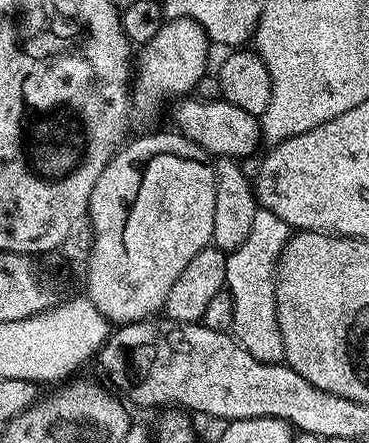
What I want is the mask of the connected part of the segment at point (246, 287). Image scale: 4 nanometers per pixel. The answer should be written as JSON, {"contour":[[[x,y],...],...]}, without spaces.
{"contour":[[[265,210],[255,211],[252,218],[252,230],[248,230],[248,238],[244,238],[242,245],[226,257],[226,288],[234,300],[232,335],[250,351],[252,358],[264,364],[280,364],[284,360],[284,342],[280,338],[280,328],[276,322],[274,310],[274,265],[291,234],[290,225],[284,223],[276,214]]]}

